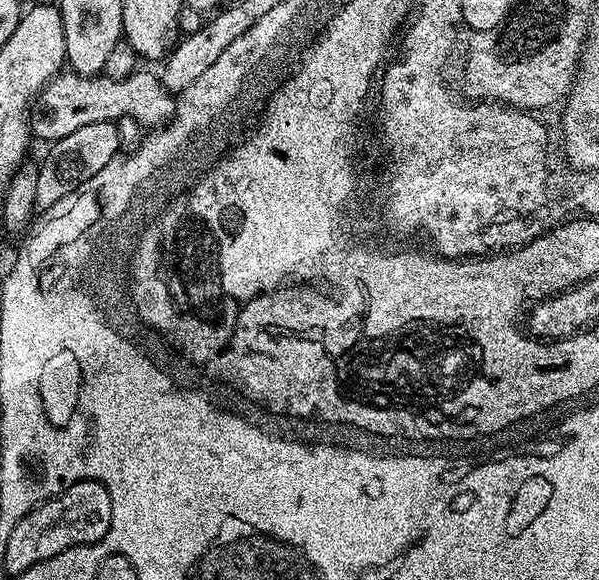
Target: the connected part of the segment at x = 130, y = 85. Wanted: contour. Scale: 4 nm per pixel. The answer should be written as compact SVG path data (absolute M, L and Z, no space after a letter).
M136 69L130 77L112 79L107 73L95 77L61 73L55 75L37 95L36 102L30 108L30 122L33 136L37 140L55 141L69 136L82 125L116 123L120 119L133 119L148 127L144 129L159 129L170 122L175 113L176 99L173 92L167 91L161 83L159 74L151 75L148 71Z

